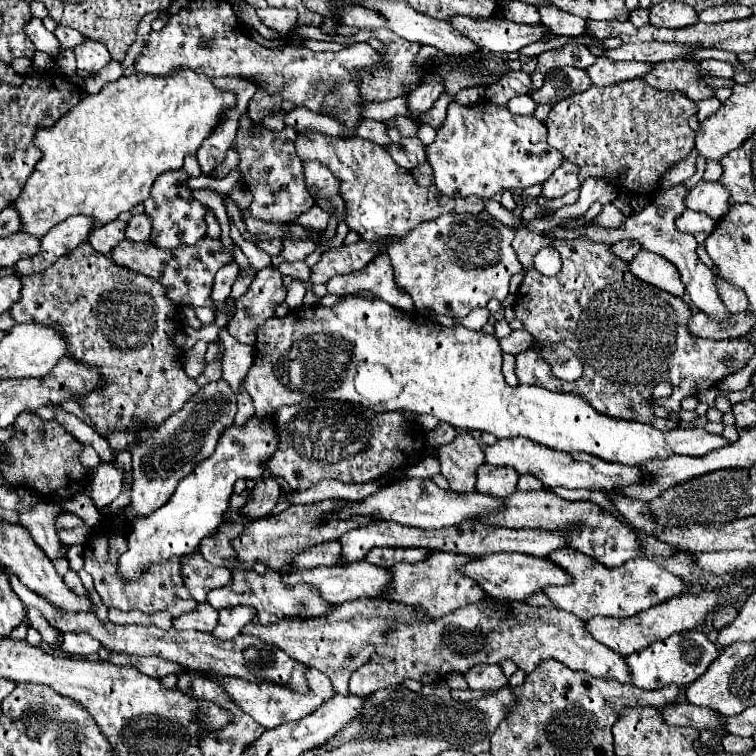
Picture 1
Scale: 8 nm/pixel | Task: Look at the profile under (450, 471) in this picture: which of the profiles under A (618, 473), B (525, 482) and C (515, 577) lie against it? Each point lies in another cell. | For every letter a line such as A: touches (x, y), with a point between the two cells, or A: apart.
A: touches (482, 455)
B: apart
C: apart

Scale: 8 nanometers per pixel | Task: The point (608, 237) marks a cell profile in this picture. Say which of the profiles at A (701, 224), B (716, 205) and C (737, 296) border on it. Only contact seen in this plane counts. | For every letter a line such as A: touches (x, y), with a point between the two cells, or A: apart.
A: touches (680, 230)
B: touches (683, 201)
C: touches (721, 297)

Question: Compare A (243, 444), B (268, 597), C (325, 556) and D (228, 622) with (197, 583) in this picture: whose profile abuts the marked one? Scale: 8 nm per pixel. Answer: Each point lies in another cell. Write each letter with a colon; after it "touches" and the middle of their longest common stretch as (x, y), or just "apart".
A: touches (189, 554)
B: touches (220, 586)
C: apart
D: apart

